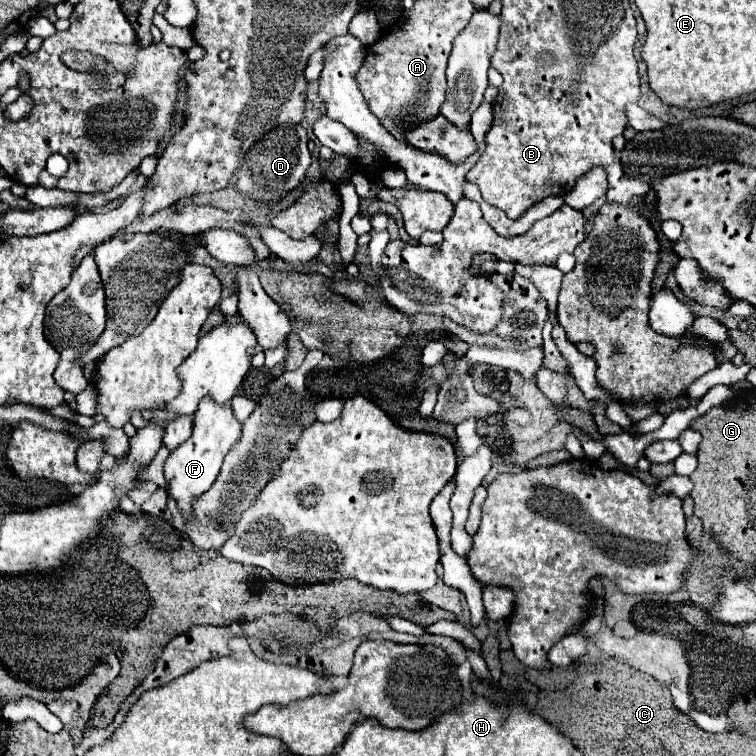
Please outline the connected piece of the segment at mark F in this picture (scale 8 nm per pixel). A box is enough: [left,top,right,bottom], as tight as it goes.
[165,397,241,517]

